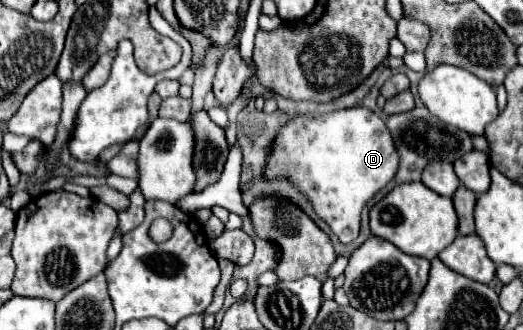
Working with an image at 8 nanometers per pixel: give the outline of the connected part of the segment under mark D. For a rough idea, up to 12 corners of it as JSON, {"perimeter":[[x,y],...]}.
{"perimeter":[[367,107],[291,119],[265,175],[289,175],[343,243],[397,175]]}

